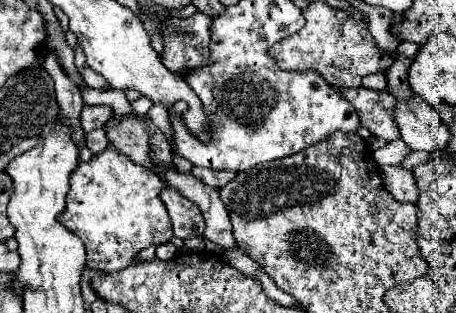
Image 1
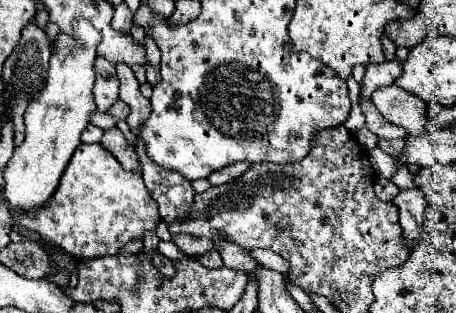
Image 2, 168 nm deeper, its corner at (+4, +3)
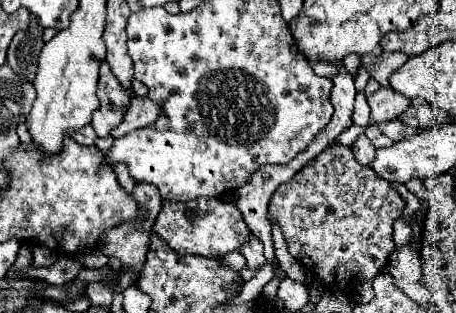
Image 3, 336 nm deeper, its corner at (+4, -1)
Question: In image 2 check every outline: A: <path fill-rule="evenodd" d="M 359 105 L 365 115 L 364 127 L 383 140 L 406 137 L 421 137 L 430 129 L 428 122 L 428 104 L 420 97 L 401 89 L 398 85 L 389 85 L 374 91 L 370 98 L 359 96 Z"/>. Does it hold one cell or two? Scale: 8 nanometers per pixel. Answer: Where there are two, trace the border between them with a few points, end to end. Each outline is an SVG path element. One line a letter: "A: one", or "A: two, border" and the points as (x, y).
A: two, border (370, 97), (376, 109), (389, 122), (399, 126), (408, 135)

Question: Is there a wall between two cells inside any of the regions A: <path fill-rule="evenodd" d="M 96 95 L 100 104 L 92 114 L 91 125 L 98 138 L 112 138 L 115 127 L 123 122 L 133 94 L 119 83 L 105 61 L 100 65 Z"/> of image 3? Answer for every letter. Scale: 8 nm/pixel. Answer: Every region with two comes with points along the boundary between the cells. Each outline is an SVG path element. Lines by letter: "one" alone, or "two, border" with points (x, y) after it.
A: one

